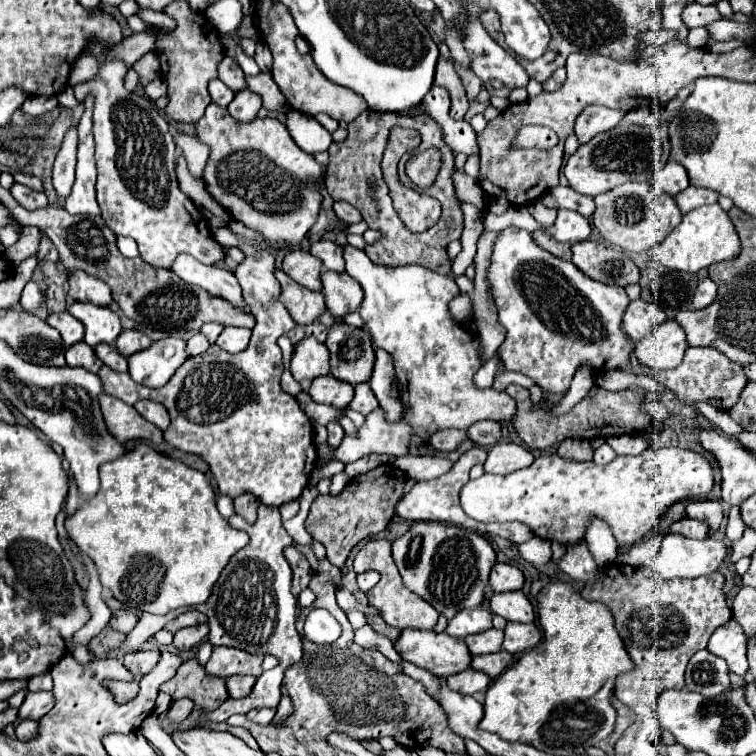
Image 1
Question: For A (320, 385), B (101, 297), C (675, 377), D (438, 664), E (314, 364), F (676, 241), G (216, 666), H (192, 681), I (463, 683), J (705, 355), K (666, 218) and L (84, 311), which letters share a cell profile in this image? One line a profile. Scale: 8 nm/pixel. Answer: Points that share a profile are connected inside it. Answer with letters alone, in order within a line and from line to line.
A
B
C J
D
E
F
G
H
I
K
L

